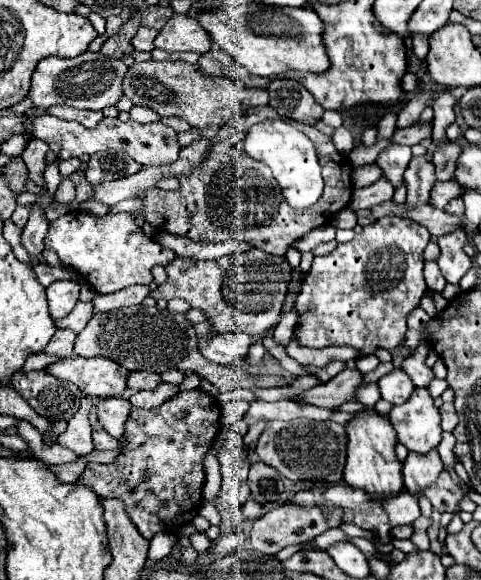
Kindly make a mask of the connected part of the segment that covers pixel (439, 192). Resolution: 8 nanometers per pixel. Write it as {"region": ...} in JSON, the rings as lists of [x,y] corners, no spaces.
{"region":[[[446,180],[446,182],[436,182],[432,192],[430,192],[430,202],[434,208],[444,208],[450,200],[460,198],[462,188],[456,184],[456,180]]]}

